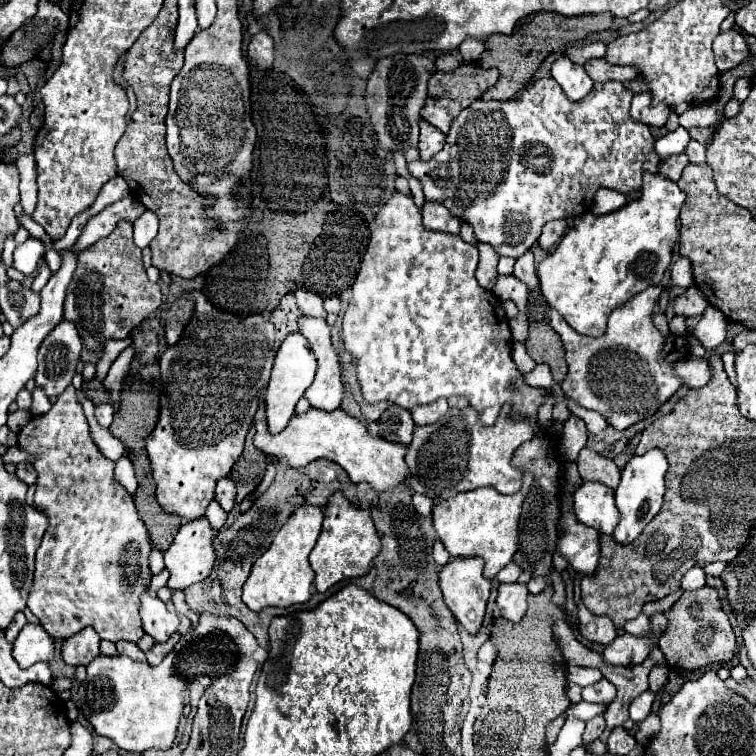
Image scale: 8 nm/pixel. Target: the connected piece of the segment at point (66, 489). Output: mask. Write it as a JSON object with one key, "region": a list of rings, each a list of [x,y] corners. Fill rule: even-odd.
{"region":[[[73,386],[65,388],[47,414],[31,418],[29,424],[21,428],[19,448],[37,458],[33,462],[39,474],[35,504],[43,508],[49,518],[49,530],[35,558],[35,586],[27,600],[29,610],[53,638],[65,640],[91,626],[103,640],[137,642],[145,634],[139,598],[147,590],[147,580],[151,578],[151,542],[145,524],[137,516],[133,498],[115,478],[115,462],[107,460],[89,436],[89,424],[85,424],[83,406]]]}

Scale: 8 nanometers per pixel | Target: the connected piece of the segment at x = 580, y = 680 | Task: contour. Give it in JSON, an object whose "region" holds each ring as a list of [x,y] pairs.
{"region":[[[569,666],[567,668],[567,680],[575,682],[579,686],[591,686],[595,682],[599,682],[603,678],[603,674],[595,668],[583,668],[583,666]]]}

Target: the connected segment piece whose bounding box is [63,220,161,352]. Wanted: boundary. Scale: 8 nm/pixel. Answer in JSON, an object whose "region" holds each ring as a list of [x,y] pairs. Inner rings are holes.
{"region":[[[121,220],[117,228],[79,254],[75,276],[65,296],[65,320],[73,322],[79,330],[83,344],[91,352],[99,352],[105,340],[123,340],[131,328],[139,326],[151,312],[161,306],[161,290],[149,282],[141,264],[141,250],[133,244],[133,224]]]}

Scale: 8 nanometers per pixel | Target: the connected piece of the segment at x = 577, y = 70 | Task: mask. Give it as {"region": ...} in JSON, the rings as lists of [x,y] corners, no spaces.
{"region":[[[559,56],[553,62],[551,76],[557,80],[557,84],[571,100],[583,100],[593,88],[593,80],[587,76],[583,66],[571,62],[567,56]]]}

